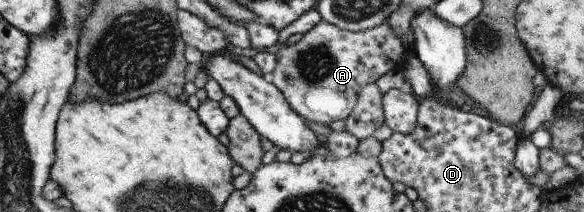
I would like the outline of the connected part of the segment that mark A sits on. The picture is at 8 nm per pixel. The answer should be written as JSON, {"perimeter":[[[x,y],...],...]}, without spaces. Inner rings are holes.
{"perimeter":[[[326,20],[320,22],[310,29],[303,37],[293,45],[279,47],[277,53],[277,65],[269,79],[287,97],[291,107],[306,120],[316,122],[316,124],[332,124],[336,120],[346,120],[352,114],[360,91],[370,84],[377,84],[378,80],[394,72],[395,69],[405,68],[410,55],[409,48],[405,41],[400,40],[394,34],[394,28],[390,23],[382,24],[372,30],[361,30],[360,32],[350,32],[342,30],[335,24],[330,24]]]}

